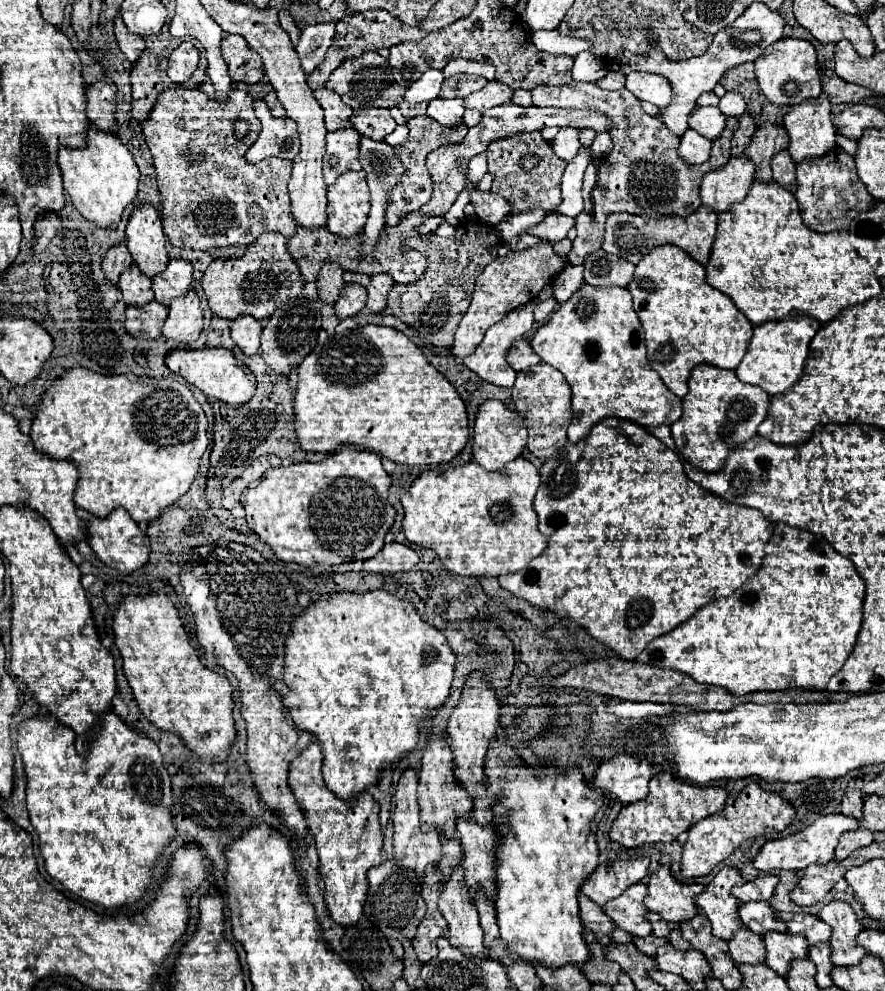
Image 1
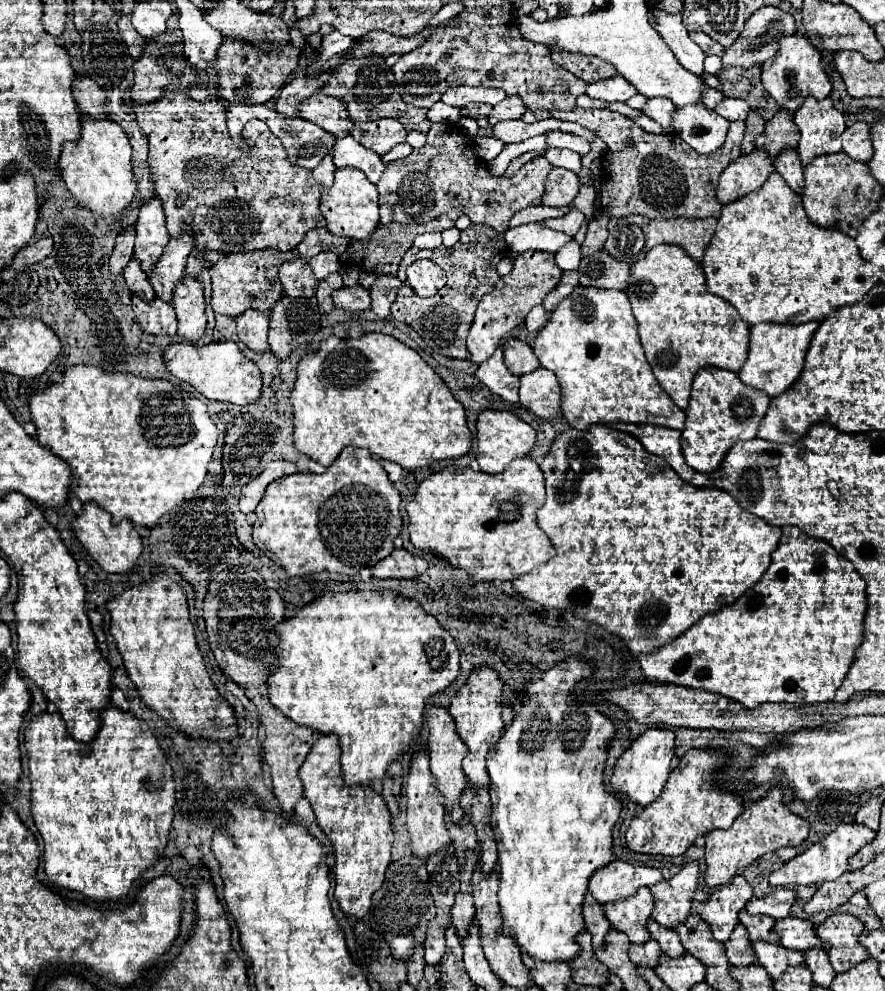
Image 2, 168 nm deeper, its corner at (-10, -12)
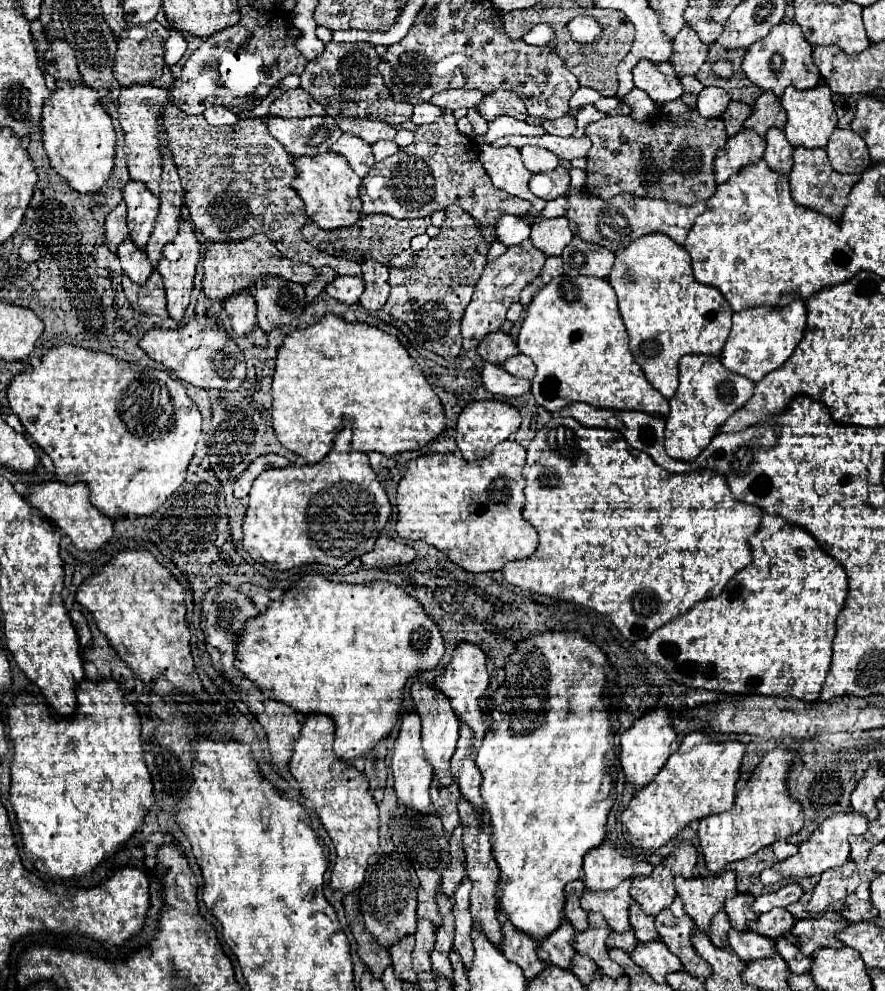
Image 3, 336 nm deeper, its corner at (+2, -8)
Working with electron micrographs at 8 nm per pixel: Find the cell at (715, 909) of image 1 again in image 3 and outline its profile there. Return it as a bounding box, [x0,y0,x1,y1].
[674,871,738,931]

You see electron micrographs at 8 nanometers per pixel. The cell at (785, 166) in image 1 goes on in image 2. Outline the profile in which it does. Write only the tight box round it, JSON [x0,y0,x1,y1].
[774,149,804,193]

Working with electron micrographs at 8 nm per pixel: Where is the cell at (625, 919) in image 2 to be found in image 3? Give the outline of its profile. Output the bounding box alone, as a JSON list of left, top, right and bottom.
[580,879,632,933]

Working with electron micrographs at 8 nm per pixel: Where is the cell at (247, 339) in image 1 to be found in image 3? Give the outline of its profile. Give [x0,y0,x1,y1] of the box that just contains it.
[224,293,256,335]

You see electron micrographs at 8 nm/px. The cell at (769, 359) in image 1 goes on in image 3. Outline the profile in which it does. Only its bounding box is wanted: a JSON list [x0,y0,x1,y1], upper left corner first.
[720,299,806,381]

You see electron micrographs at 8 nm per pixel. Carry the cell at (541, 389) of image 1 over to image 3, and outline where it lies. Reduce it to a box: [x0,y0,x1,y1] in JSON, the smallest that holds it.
[502,353,536,379]

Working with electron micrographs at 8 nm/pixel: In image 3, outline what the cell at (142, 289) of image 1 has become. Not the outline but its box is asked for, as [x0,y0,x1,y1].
[118,237,152,285]

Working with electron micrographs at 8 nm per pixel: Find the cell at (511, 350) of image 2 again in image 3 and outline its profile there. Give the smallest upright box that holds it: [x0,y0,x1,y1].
[476,331,518,365]

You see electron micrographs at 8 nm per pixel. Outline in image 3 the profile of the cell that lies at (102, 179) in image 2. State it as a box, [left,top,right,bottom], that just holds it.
[42,81,116,193]

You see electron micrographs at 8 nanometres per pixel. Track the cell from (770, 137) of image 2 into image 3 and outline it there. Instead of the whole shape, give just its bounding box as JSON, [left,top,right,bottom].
[744,91,786,137]

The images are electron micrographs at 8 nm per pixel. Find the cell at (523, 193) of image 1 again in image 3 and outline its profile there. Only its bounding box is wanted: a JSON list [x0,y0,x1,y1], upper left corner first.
[530,167,570,199]

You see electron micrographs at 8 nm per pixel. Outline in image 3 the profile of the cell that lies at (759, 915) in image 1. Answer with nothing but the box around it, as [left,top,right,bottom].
[724,893,758,931]

